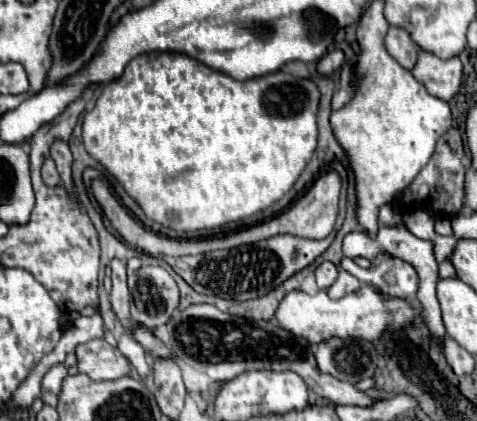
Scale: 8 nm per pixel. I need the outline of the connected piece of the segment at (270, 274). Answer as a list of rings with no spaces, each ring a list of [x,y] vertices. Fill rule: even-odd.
[[[334,231],[320,241],[302,237],[272,237],[258,241],[256,245],[244,245],[230,251],[216,251],[196,257],[164,257],[164,261],[196,291],[210,297],[222,297],[230,301],[250,301],[268,295],[272,289],[282,285],[294,273],[302,271],[314,259],[318,259],[332,243]]]

